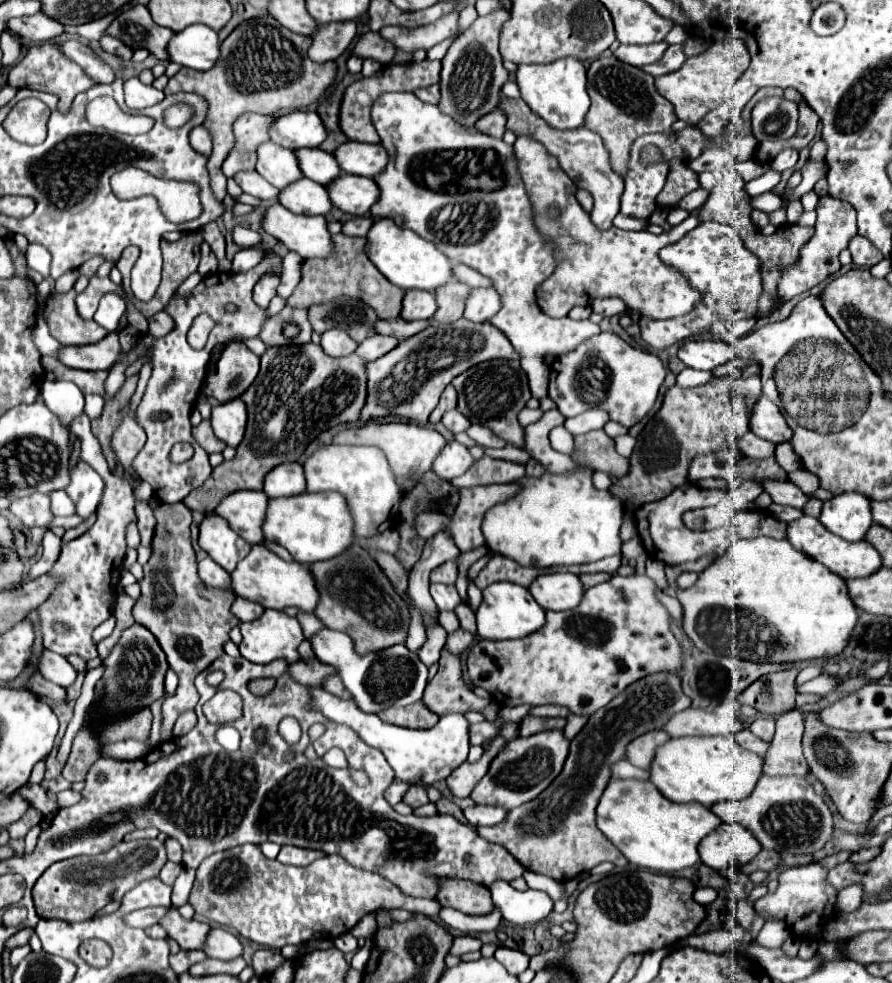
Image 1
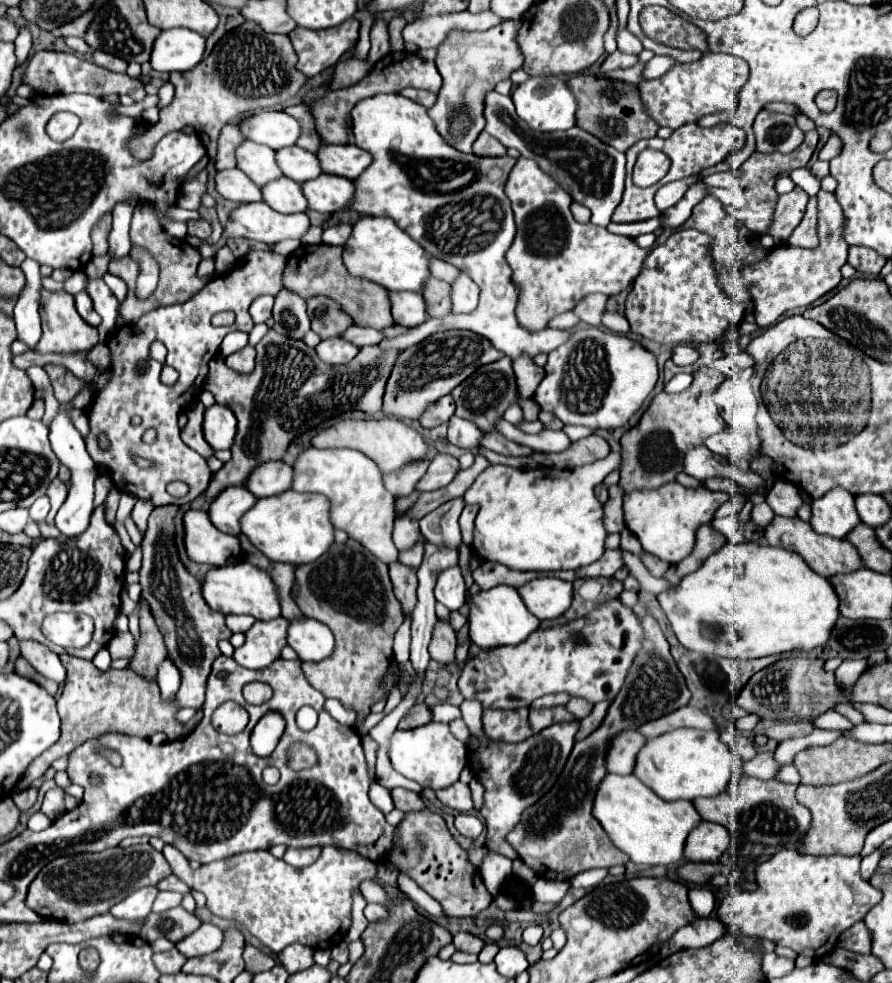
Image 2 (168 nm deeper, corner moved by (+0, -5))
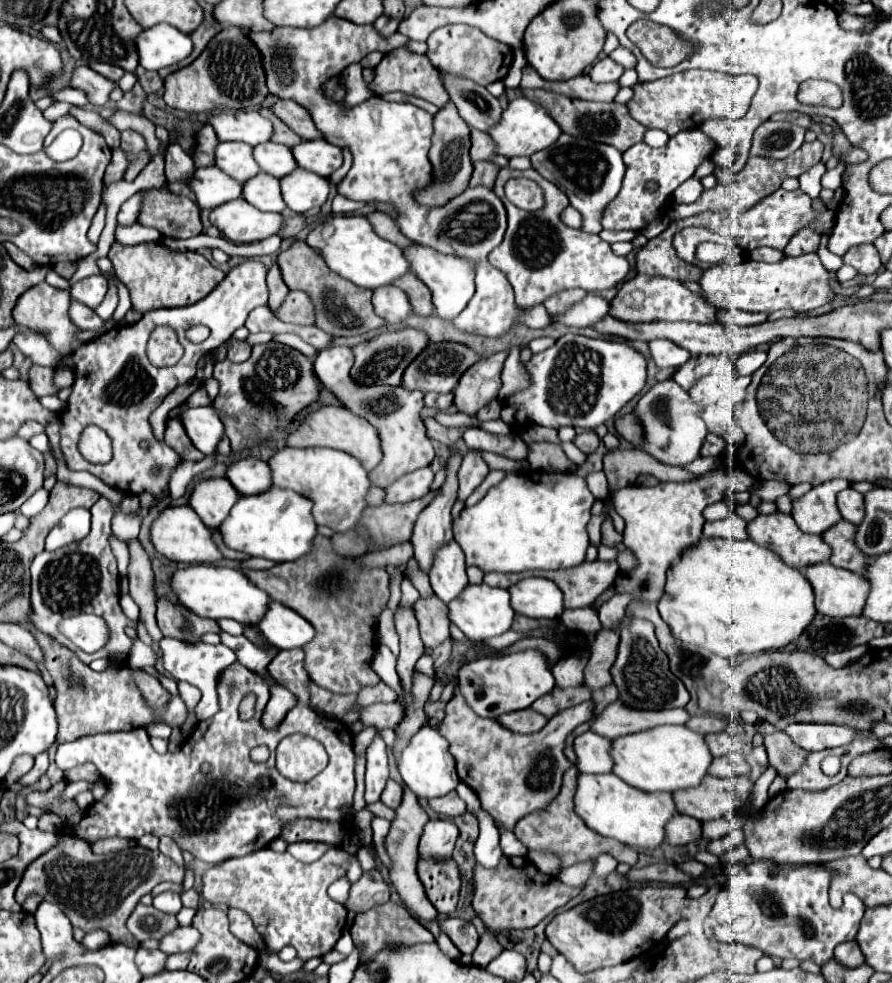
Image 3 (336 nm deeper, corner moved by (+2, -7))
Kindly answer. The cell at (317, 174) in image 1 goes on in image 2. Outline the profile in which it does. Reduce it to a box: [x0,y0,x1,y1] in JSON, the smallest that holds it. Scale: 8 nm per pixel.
[275,145,321,183]

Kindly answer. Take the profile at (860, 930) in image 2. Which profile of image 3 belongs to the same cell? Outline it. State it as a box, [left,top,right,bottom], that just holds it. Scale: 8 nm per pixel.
[835,941,865,967]

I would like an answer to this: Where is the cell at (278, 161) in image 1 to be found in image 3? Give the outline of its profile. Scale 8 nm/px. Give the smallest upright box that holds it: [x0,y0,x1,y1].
[215,143,261,183]

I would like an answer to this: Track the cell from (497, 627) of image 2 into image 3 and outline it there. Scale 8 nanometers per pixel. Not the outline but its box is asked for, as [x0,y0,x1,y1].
[449,583,515,643]

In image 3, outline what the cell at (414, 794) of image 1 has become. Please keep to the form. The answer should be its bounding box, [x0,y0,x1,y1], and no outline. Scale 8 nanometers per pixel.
[381,779,403,809]

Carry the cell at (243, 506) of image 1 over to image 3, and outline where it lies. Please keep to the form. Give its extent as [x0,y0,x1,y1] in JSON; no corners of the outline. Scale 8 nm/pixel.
[189,479,239,529]

